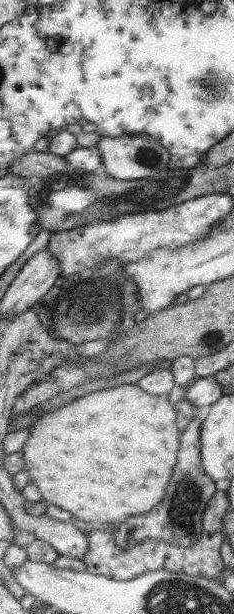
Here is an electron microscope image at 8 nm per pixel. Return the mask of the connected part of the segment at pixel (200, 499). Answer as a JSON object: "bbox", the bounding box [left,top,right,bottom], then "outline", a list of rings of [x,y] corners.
{"bbox":[114,419,218,550],"outline":[[[193,419],[181,433],[181,446],[172,481],[166,491],[164,503],[154,507],[152,511],[139,516],[130,516],[114,530],[114,543],[125,550],[142,545],[146,541],[164,541],[178,547],[196,547],[200,535],[204,535],[204,513],[208,503],[218,492],[216,481],[208,476],[204,470],[203,456],[201,455],[200,420]]]}

